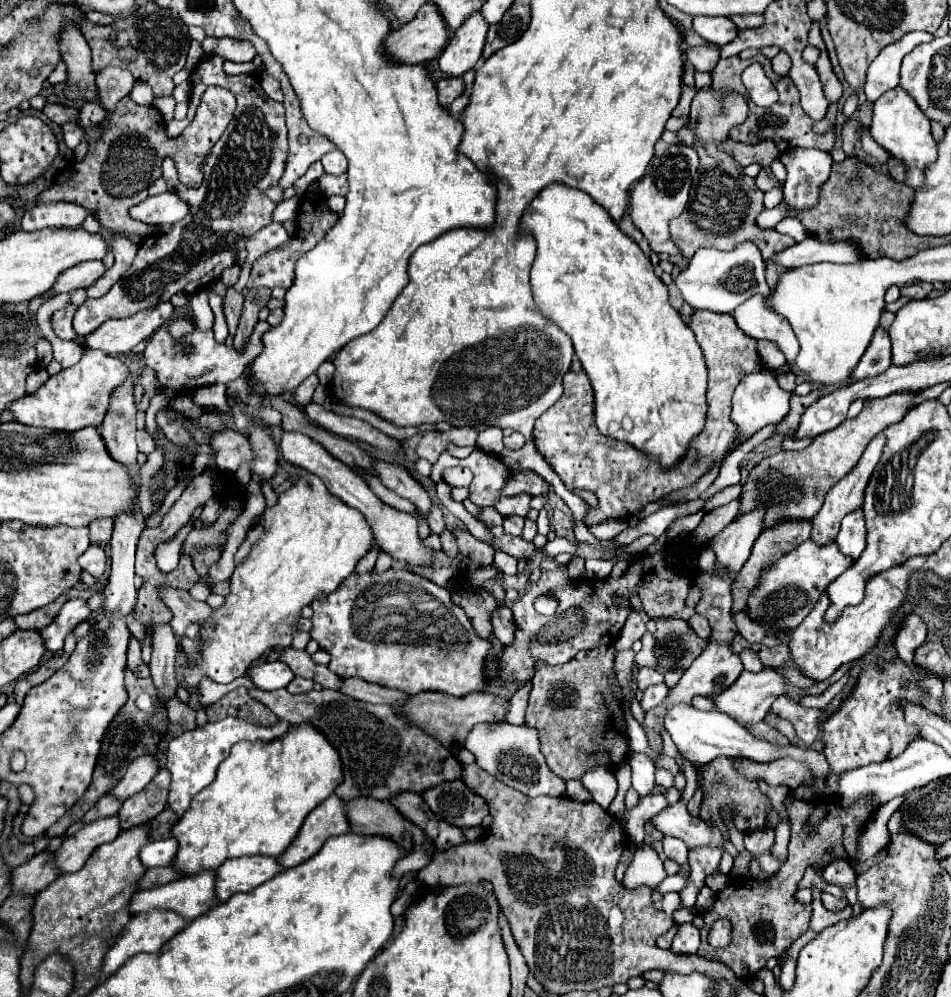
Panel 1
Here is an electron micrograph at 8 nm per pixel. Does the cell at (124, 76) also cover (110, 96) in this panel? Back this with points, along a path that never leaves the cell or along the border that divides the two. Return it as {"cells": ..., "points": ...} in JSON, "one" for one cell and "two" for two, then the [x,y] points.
{"cells":"one","points":[[118,87]]}

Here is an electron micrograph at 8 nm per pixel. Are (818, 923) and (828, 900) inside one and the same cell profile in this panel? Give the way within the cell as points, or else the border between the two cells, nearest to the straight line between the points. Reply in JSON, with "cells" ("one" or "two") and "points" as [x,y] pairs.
{"cells":"two","points":[[822,893],[821,901],[825,909],[827,909],[827,911],[837,913],[839,911],[843,911],[845,908],[849,906]]}

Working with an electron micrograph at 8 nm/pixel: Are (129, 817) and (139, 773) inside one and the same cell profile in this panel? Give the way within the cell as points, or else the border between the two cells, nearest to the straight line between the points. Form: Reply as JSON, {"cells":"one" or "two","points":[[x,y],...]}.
{"cells":"two","points":[[123,800],[133,797],[142,789],[145,789],[150,784],[150,781],[160,772],[160,769]]}

